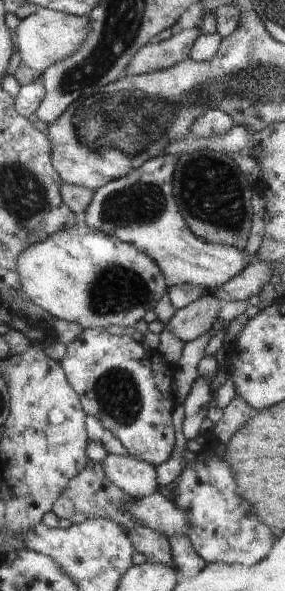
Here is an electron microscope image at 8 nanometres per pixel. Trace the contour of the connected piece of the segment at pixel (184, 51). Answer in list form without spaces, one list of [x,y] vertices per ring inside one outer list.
[[[200,28],[183,29],[178,34],[166,39],[163,44],[149,44],[130,65],[133,75],[144,75],[160,71],[161,68],[171,68],[175,63],[190,56],[193,43],[201,38]]]

